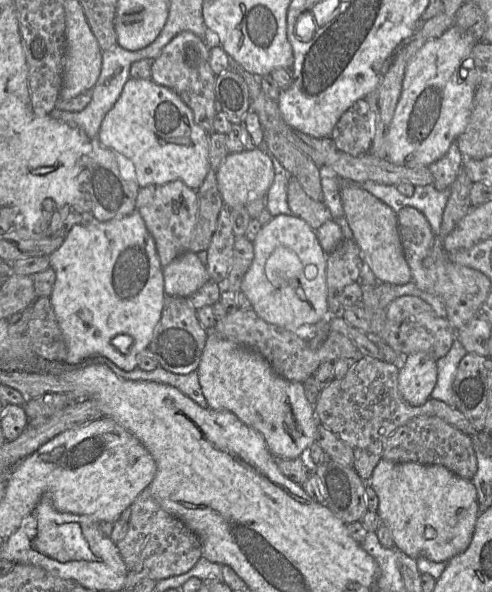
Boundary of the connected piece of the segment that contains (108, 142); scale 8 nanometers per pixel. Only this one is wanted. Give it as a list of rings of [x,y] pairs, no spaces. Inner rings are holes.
[[[130,78],[126,82],[119,99],[102,120],[97,139],[133,164],[141,188],[181,180],[198,190],[211,169],[209,134],[195,122],[192,110],[175,91],[152,79]]]

